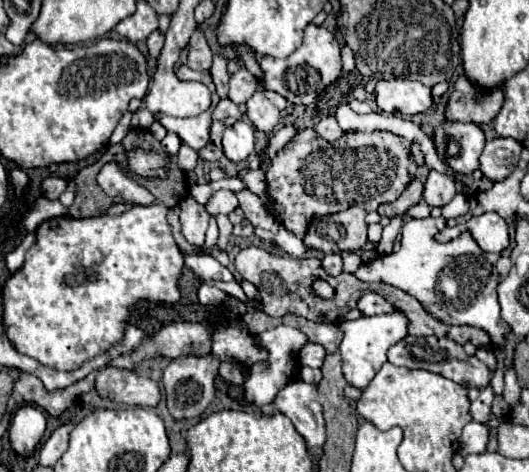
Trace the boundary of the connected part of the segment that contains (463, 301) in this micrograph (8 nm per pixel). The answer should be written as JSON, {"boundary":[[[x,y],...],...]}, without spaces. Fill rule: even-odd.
{"boundary":[[[409,219],[403,225],[405,237],[401,237],[401,249],[389,255],[379,255],[371,263],[363,263],[353,275],[361,281],[383,281],[401,291],[413,295],[433,317],[447,325],[473,325],[481,327],[491,335],[493,345],[503,345],[511,333],[509,325],[501,321],[497,303],[497,281],[499,273],[495,269],[501,254],[483,253],[475,245],[469,233],[461,233],[449,243],[435,241],[435,219]],[[453,269],[453,289],[441,289],[441,271]]]}

